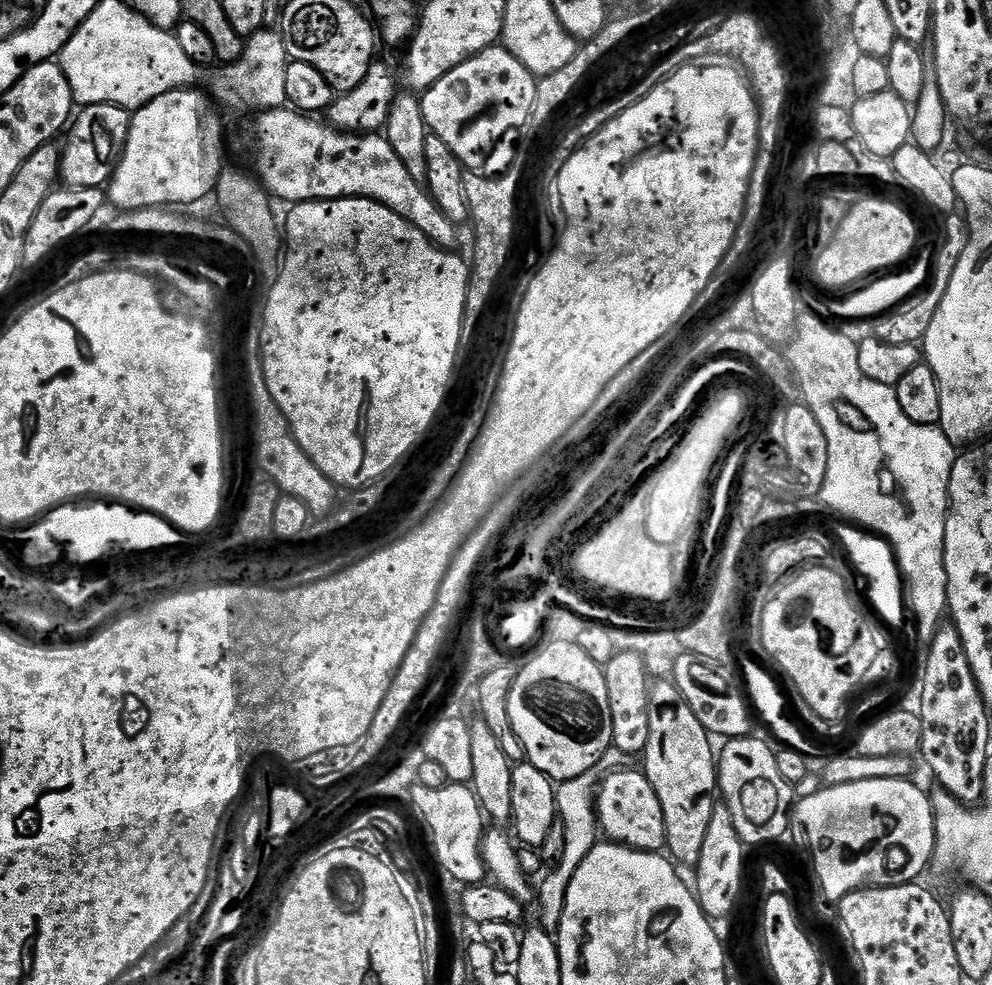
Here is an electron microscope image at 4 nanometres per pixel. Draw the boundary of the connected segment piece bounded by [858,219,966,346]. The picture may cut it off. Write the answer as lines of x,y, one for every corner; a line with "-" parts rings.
959,219
957,220
952,220
948,224
948,233
945,234
944,245
936,256
936,268
934,264
934,271
931,273
926,290
909,296
903,304
893,308
891,312
884,313
883,316
873,316
859,321
858,328
861,332
859,335
863,339
886,342
890,346
919,345
923,341
926,330
930,330
930,322
934,322
934,314
938,314
938,306
942,306
942,298
946,298
946,286
950,286
950,278
964,249
966,228

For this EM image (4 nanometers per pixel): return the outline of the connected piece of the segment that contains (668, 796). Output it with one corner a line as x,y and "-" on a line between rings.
657,679
650,690
650,739
642,754
642,771
662,802
667,855
680,866
694,866
702,858
706,830
718,806
718,752
712,743
713,737
698,722
676,683

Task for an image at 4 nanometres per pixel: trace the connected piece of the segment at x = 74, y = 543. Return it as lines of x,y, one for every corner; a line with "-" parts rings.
119,496
112,498
116,500
106,502
106,508
94,510
72,508
68,502
52,506
52,520
46,518
46,526
42,528
42,545
68,544
76,560
96,560
96,556
100,556
100,552
108,552
112,544
124,544
124,548
156,548
156,544
176,544
180,536
189,541
193,539
193,532
164,512

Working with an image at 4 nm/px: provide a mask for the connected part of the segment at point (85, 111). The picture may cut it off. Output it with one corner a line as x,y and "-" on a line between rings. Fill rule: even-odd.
89,104
81,107
67,133
68,141
63,141
62,144
60,174
63,183
69,188
103,189
112,179
114,166
120,163
126,138
130,134
131,121
129,109
113,104

